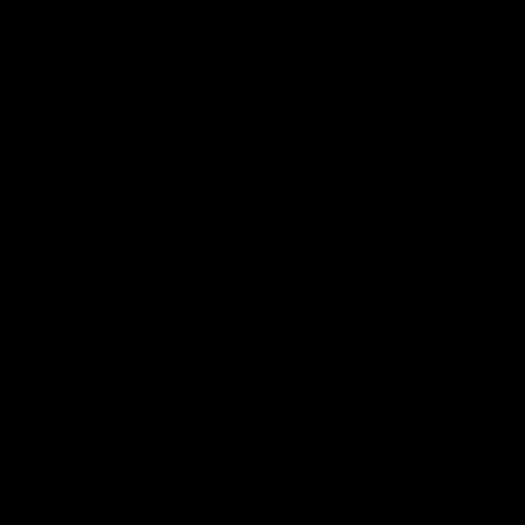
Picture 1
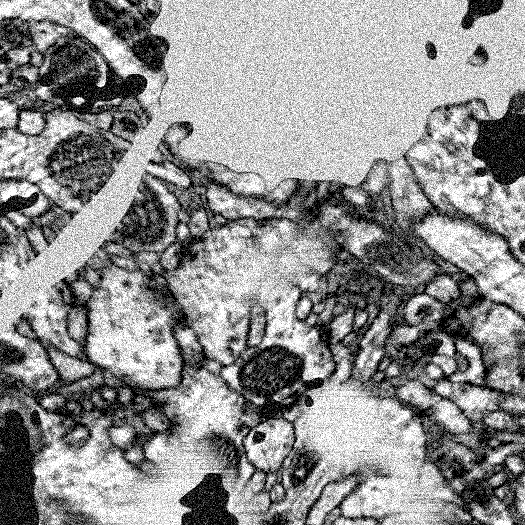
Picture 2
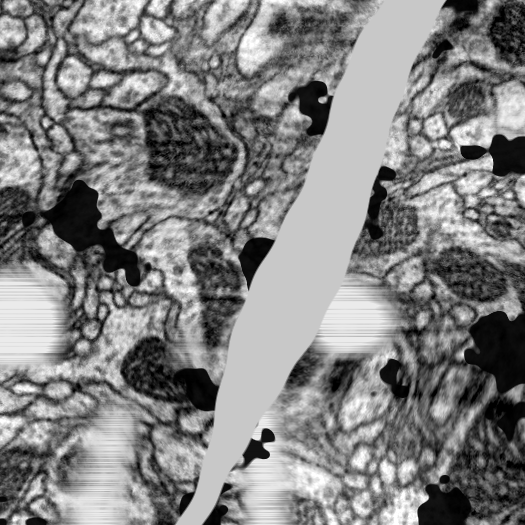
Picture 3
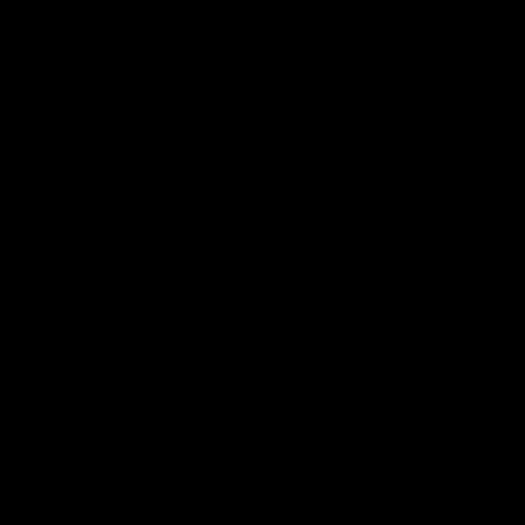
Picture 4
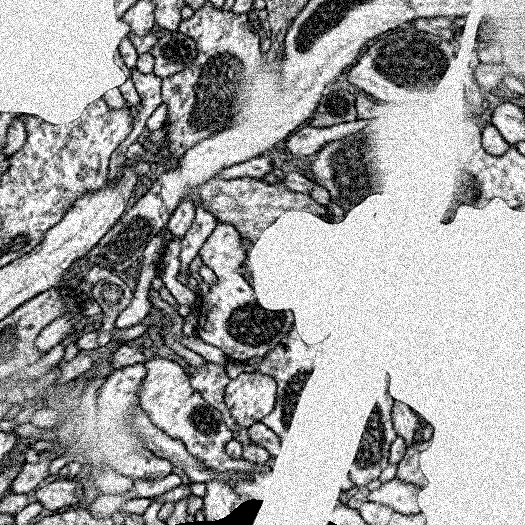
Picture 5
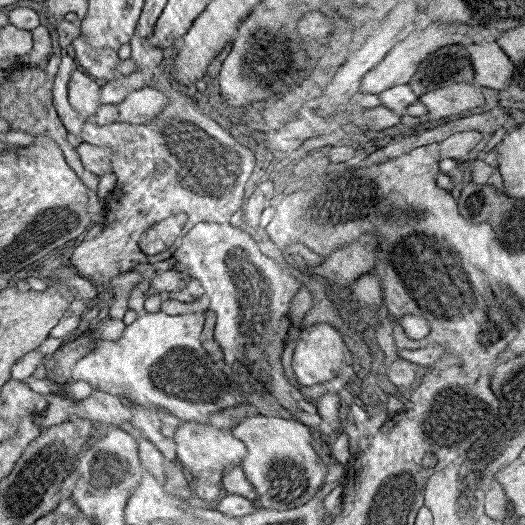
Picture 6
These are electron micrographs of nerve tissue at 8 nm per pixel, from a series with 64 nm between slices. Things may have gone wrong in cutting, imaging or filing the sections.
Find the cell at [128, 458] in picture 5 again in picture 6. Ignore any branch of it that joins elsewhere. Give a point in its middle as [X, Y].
[107, 477]

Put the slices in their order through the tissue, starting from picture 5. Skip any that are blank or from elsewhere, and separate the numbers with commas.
5, 2, 3, 6

